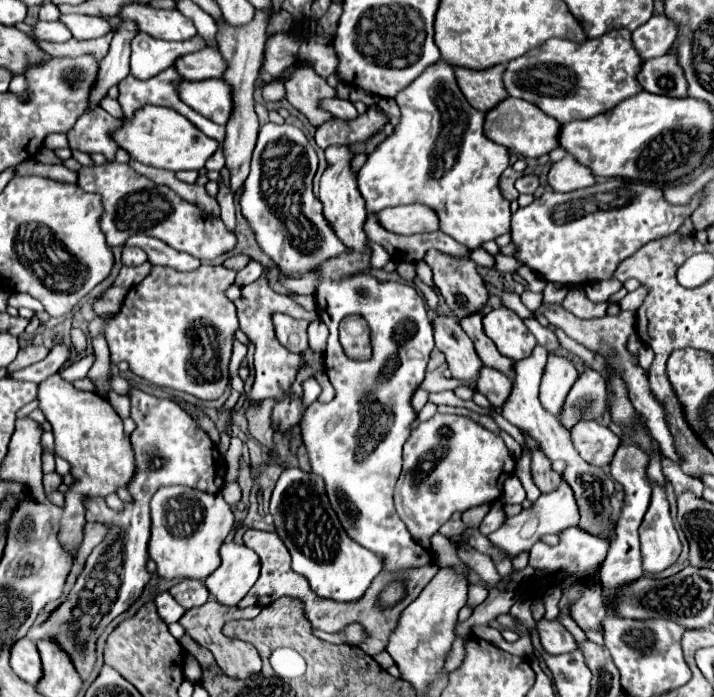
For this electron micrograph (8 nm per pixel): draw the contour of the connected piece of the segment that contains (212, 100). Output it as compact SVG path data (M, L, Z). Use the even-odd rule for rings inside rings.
M200 80L180 82L178 96L186 100L196 112L216 124L226 124L232 112L232 90L224 80Z

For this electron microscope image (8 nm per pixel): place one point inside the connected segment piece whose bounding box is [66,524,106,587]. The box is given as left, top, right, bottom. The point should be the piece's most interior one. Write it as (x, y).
(93, 533)

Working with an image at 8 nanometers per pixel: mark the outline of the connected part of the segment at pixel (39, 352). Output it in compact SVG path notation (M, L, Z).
M26 346L26 348L20 348L18 356L10 362L8 366L8 374L20 370L20 368L26 368L28 364L34 364L34 362L40 362L44 360L44 356L48 354L48 350L44 346Z

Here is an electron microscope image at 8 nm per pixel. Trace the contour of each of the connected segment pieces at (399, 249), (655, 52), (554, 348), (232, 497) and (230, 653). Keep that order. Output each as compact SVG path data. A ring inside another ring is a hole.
M368 216L366 224L364 224L364 230L366 230L366 236L370 242L376 242L380 244L388 256L394 260L394 262L410 262L410 264L416 264L418 260L424 258L426 250L430 248L436 248L452 258L470 258L470 250L452 240L450 236L446 236L444 232L430 232L430 234L412 234L412 236L396 236L392 232L386 232L376 216Z
M652 16L646 24L632 32L634 48L642 60L664 56L676 38L676 26L666 16Z
M536 318L524 320L524 324L526 324L526 326L528 326L528 330L530 330L530 332L536 336L538 344L544 344L544 348L548 348L548 352L558 352L560 342L558 342L558 338L556 338L554 330L550 330L550 328L542 326L542 324L540 324Z
M237 482L225 483L221 494L231 506L236 505L241 498L241 490Z
M208 600L204 606L186 610L186 614L180 618L180 624L186 628L186 634L190 634L200 646L208 648L214 654L218 666L224 672L238 672L232 678L250 678L252 674L258 674L261 671L262 662L258 651L247 642L231 639L222 634L222 626L228 622L230 612L236 612L236 610L238 608L228 608L216 600Z

